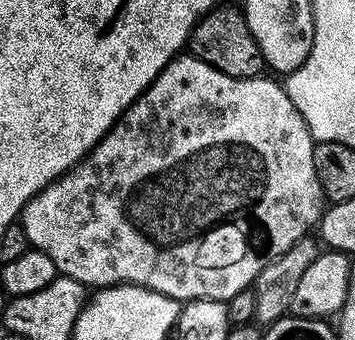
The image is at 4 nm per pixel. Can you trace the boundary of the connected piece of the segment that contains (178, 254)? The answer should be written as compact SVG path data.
M190 52L173 58L162 72L141 94L124 109L124 114L108 129L106 136L89 152L87 158L67 174L51 182L46 189L35 194L18 219L24 225L29 247L41 250L53 267L56 266L65 278L78 280L85 288L105 286L144 286L157 296L165 294L177 298L180 304L197 302L205 298L211 302L227 303L228 298L236 298L244 289L255 283L267 262L286 253L299 238L305 237L308 230L317 225L326 213L324 189L314 168L314 139L308 131L306 120L294 108L290 96L275 77L235 78L218 72L210 64L196 58Z

